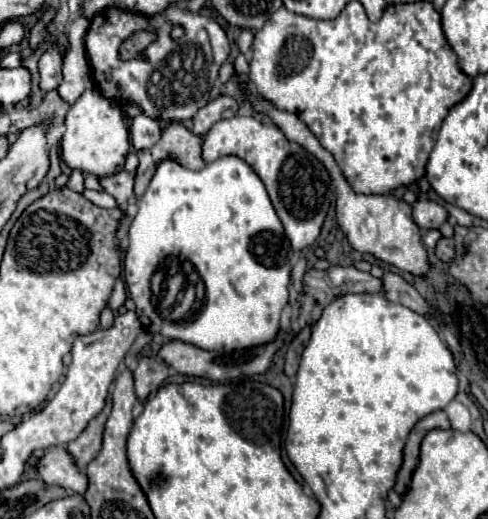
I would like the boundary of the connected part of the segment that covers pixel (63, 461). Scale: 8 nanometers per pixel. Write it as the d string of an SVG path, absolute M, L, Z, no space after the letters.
M65 445L47 449L37 463L37 473L47 485L59 485L75 493L85 493L87 489L87 477L77 469Z

